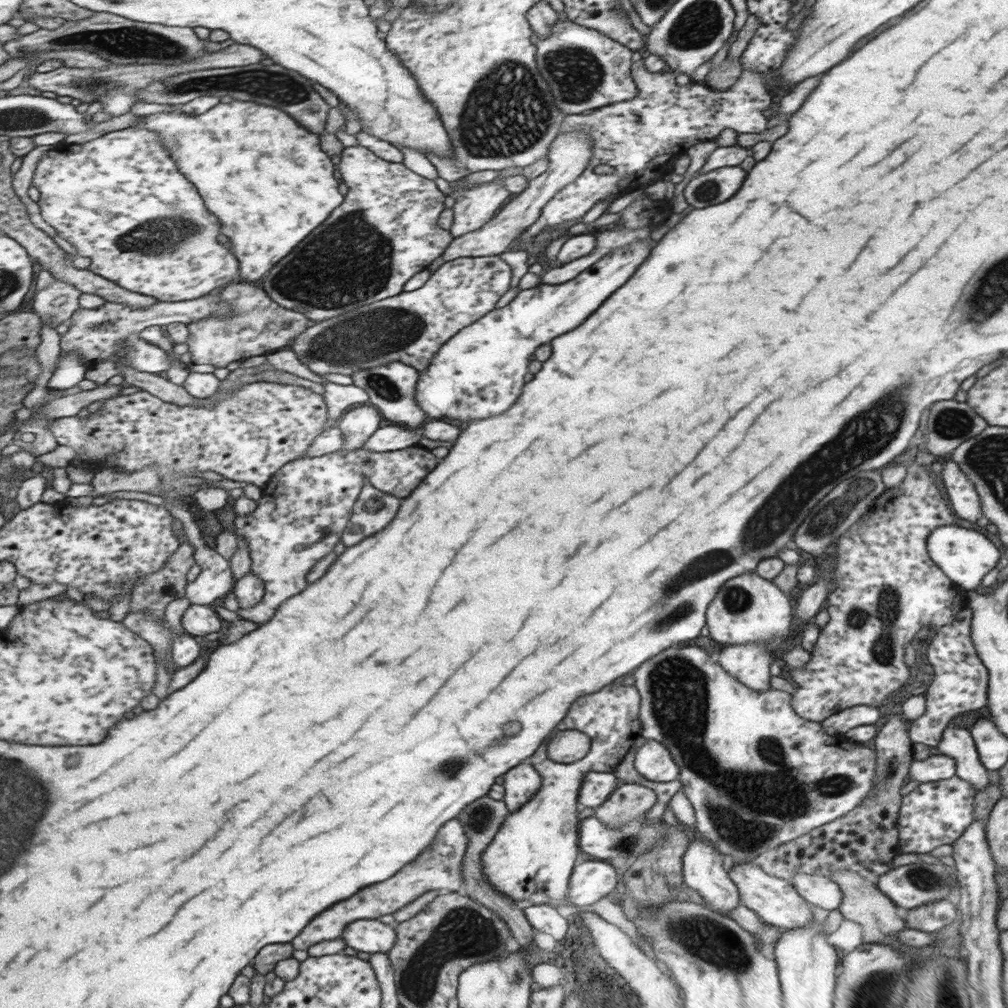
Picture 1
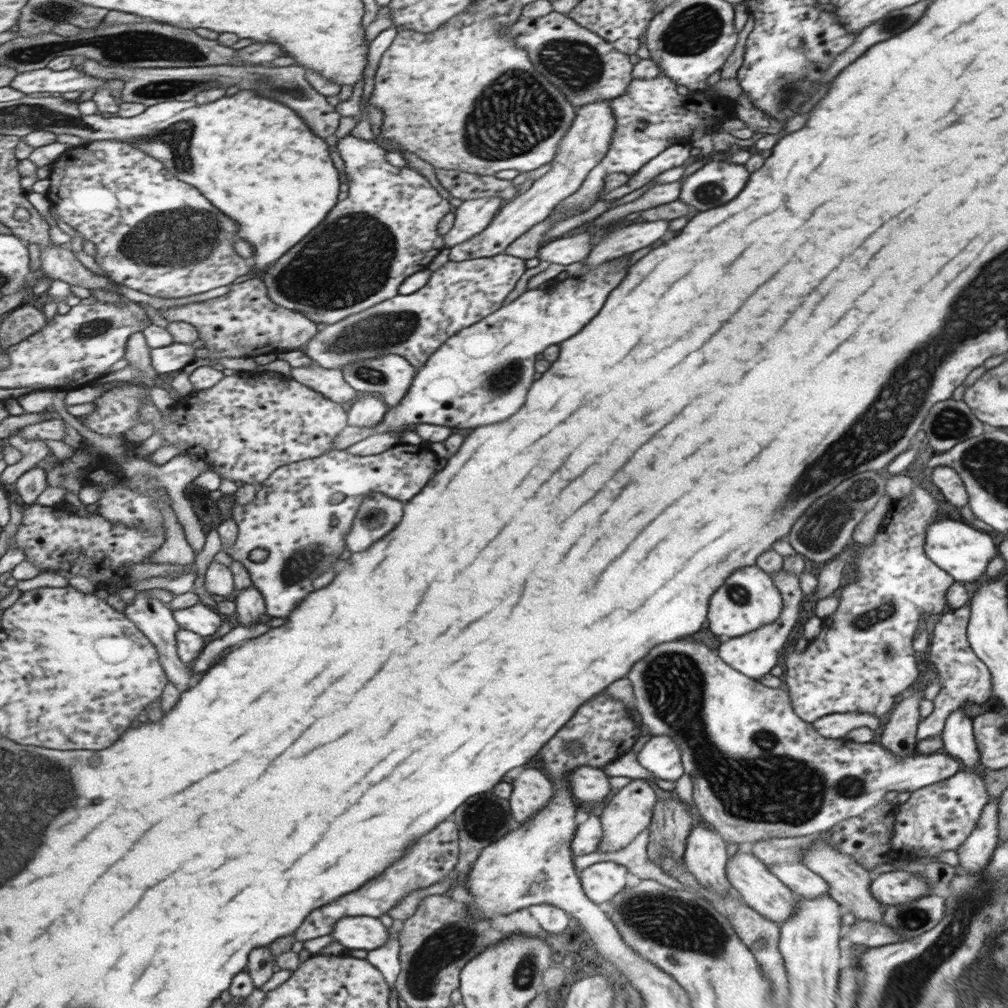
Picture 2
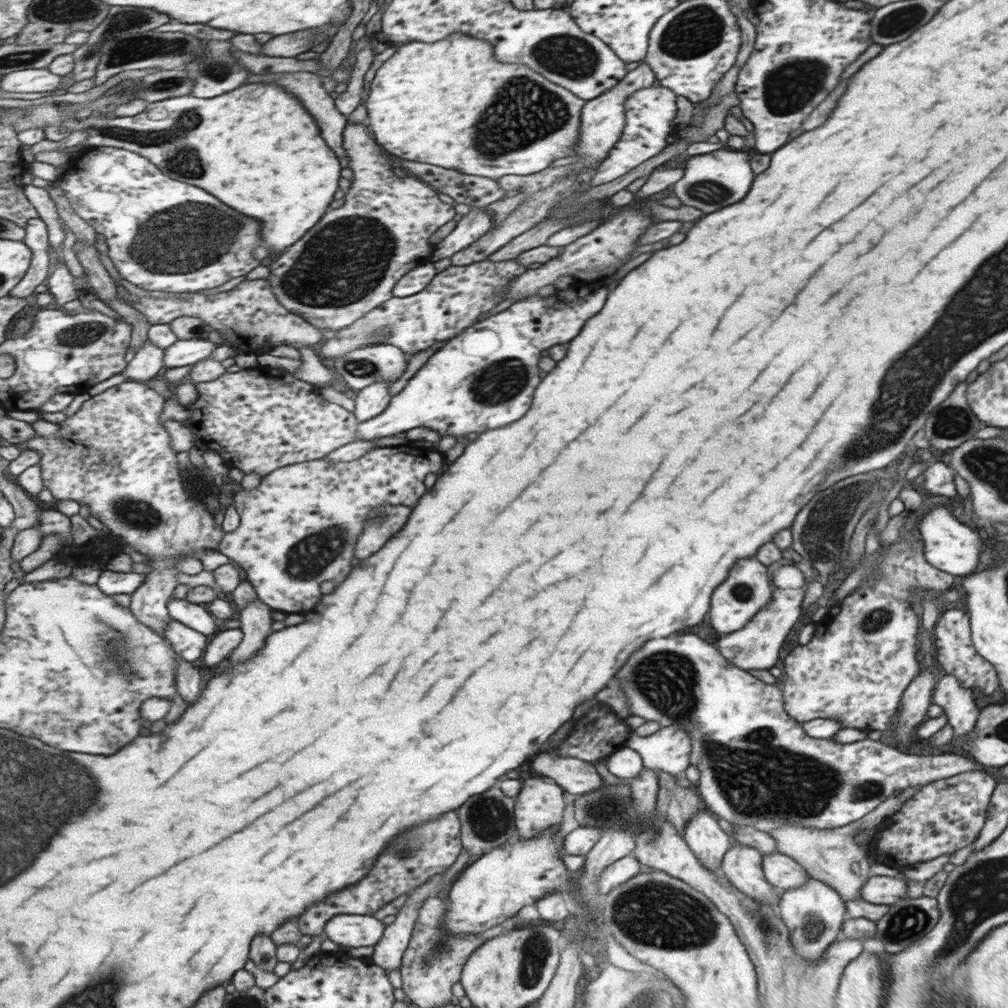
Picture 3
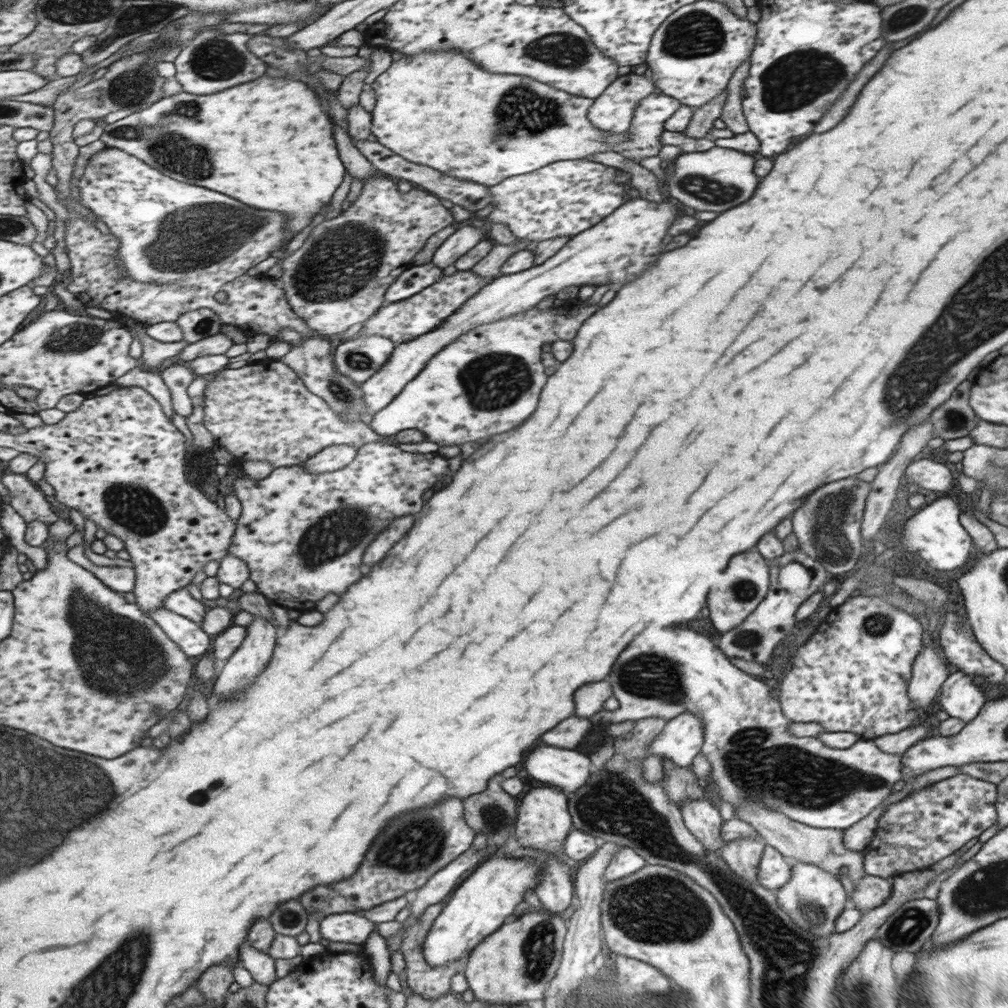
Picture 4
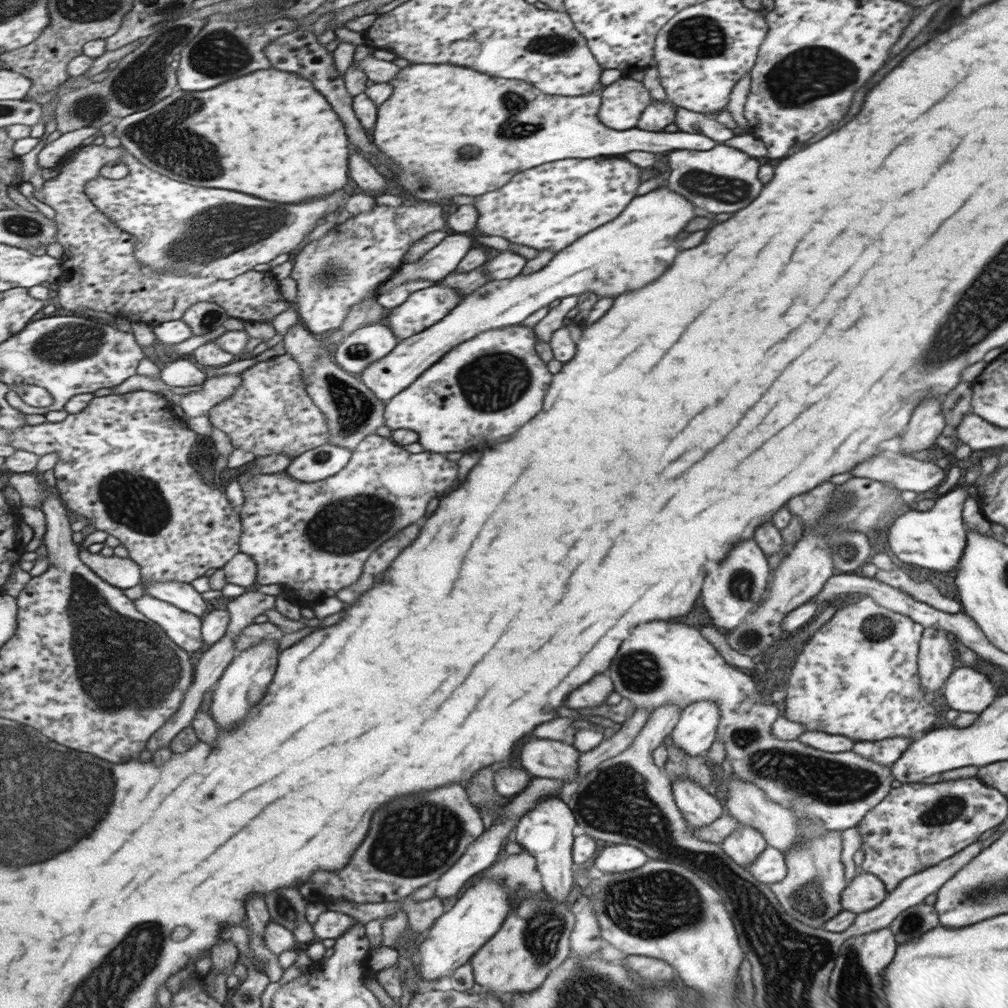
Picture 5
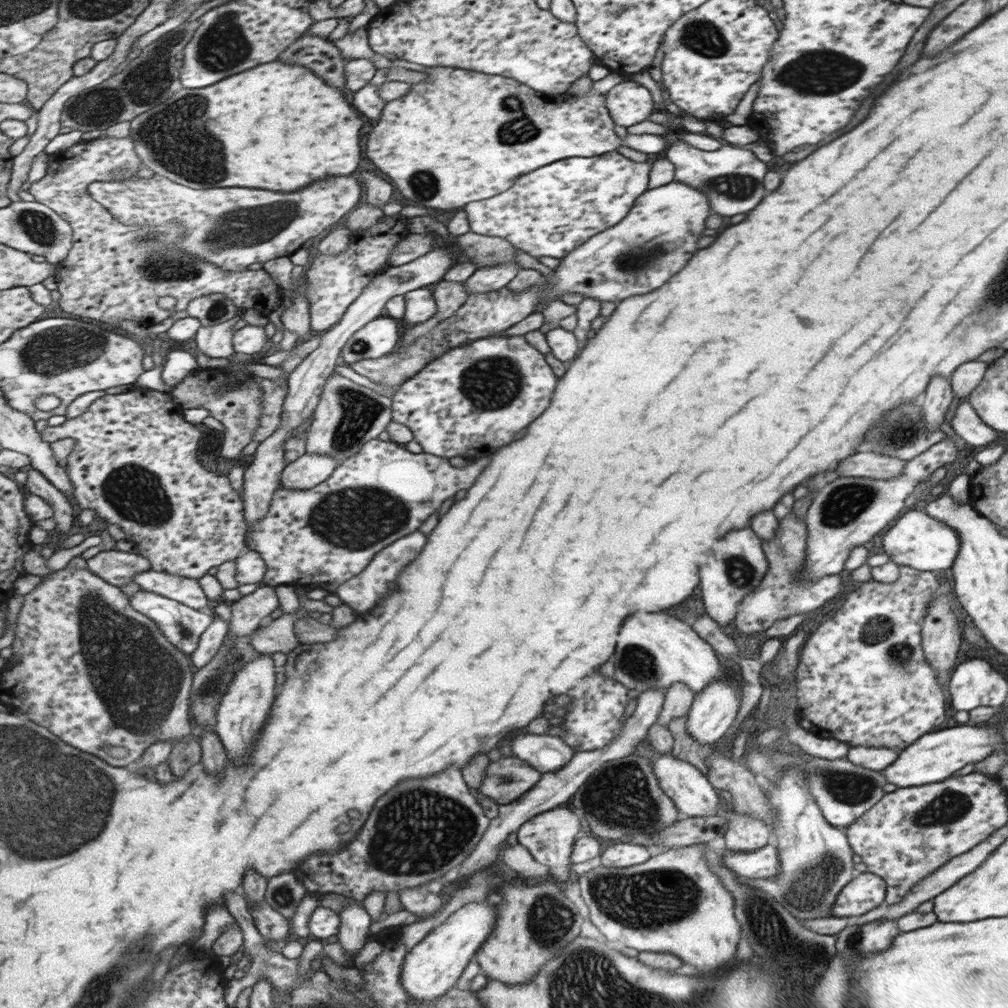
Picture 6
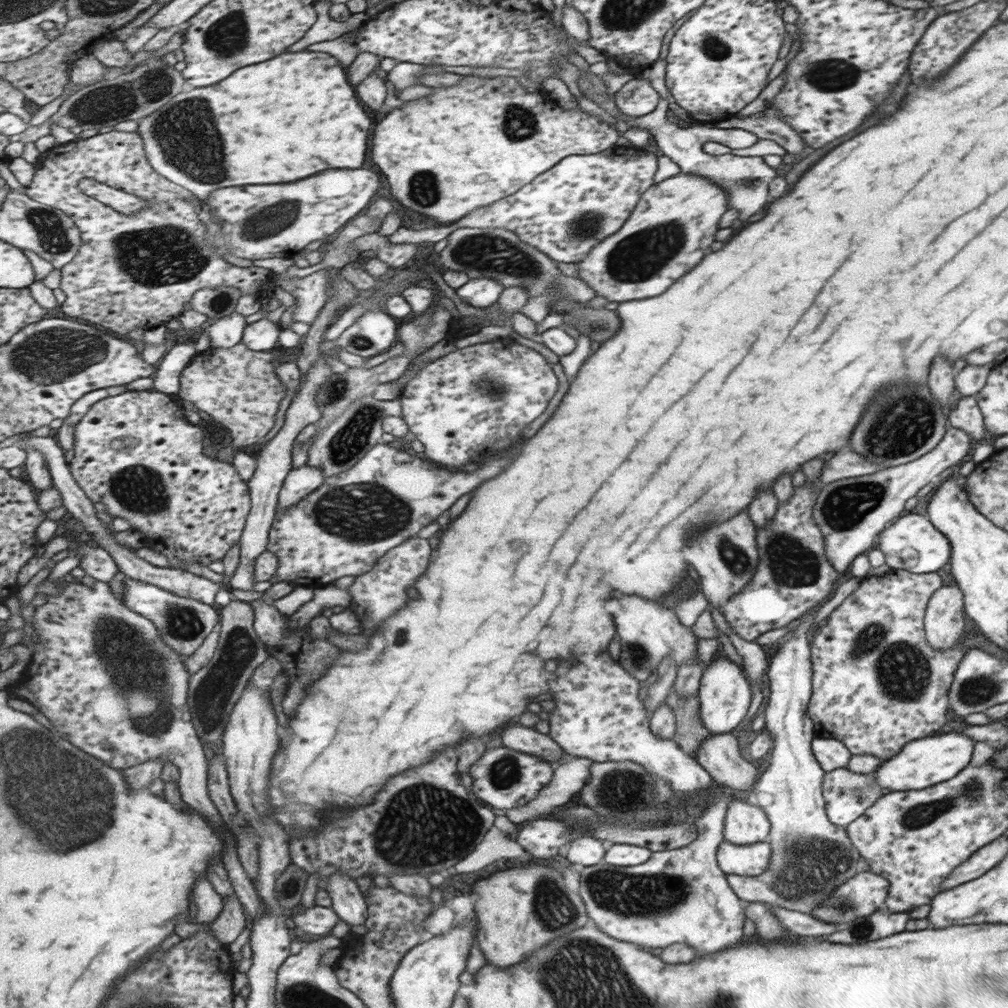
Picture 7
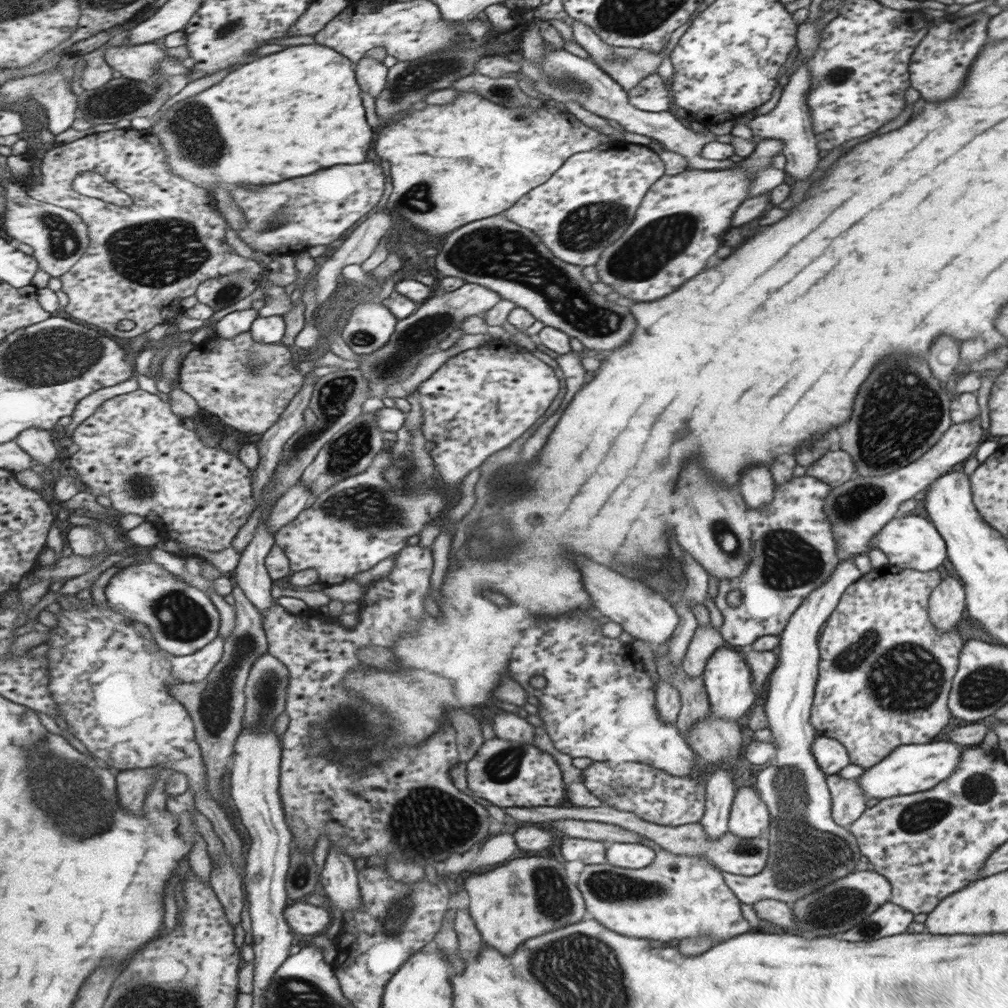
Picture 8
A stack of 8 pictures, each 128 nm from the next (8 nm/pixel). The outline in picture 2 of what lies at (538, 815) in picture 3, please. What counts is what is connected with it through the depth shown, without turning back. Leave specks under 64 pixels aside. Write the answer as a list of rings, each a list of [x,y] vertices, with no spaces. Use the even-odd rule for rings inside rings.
[[[524,768],[511,784],[512,792],[507,798],[509,812],[520,824],[548,806],[554,796],[552,782],[537,769]]]

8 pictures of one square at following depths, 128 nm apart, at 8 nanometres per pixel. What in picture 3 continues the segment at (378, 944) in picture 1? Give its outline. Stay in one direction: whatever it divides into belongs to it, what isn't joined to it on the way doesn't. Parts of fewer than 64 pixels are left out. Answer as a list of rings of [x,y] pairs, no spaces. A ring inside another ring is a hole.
[[[340,914],[331,918],[324,936],[342,948],[374,946],[384,934],[384,924],[372,915]]]

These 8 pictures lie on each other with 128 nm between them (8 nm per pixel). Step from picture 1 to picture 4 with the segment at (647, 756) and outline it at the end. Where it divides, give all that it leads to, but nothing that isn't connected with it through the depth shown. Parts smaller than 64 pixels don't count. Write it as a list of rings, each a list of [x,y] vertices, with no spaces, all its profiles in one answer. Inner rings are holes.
[[[685,711],[667,720],[662,732],[646,748],[646,754],[657,755],[670,760],[680,767],[688,767],[698,756],[704,744],[702,720],[695,714]]]

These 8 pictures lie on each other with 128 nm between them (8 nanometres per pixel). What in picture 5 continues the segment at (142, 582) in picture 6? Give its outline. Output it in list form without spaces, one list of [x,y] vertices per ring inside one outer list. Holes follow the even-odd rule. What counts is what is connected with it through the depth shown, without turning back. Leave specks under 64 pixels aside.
[[[179,581],[166,583],[151,583],[146,590],[147,594],[160,598],[161,600],[173,603],[191,614],[204,618],[210,610],[209,604],[203,599],[201,593],[192,585]]]

